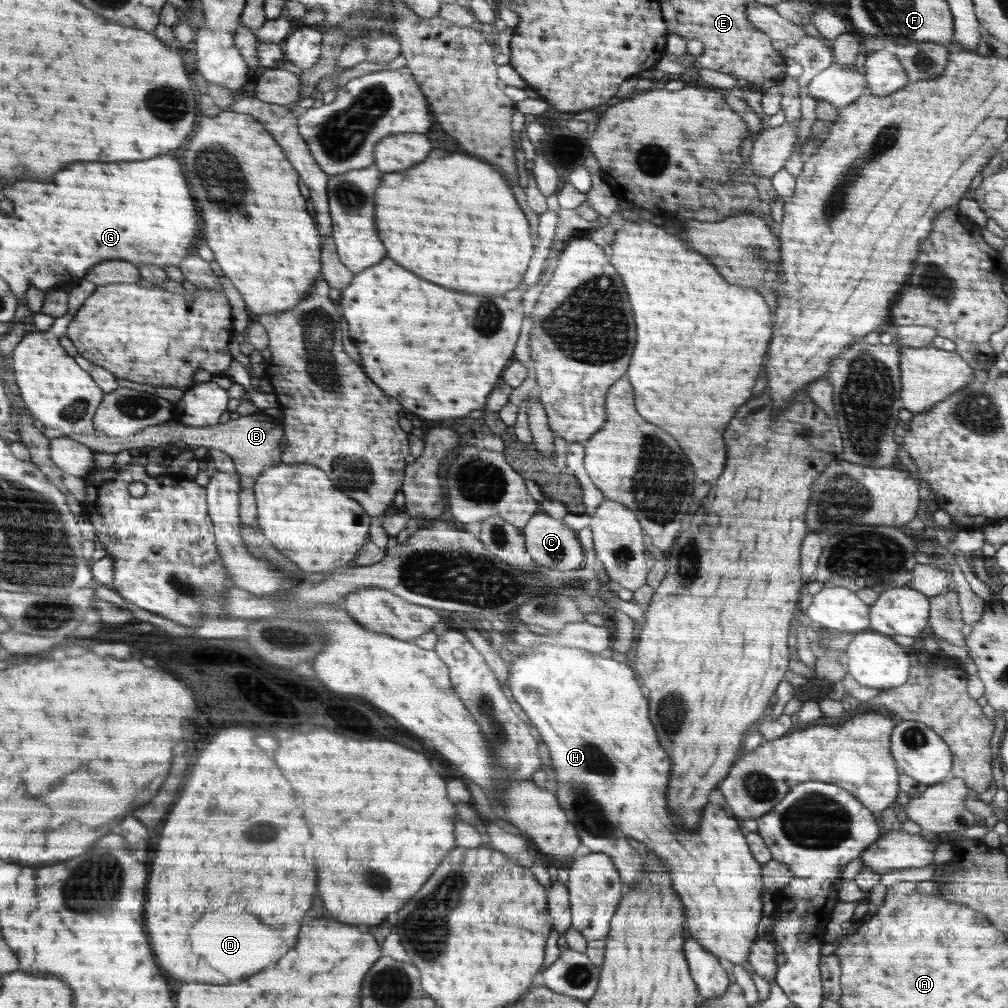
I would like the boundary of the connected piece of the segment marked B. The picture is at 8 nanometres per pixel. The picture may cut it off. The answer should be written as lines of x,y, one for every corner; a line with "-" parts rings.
265,412
253,413
240,416
238,419
231,419
228,423
207,427
195,427
186,422
184,418
176,417
172,421
162,422
142,430
138,434
129,437
110,437
106,434
88,432
84,434
70,434
68,437
90,446
95,451
118,454
124,450
138,448
143,452
150,448
163,448
171,445
176,440
184,440
190,447
199,451
202,446
210,450
218,448
228,452
234,457
235,471
238,476
250,476
256,478
263,474
271,466
280,464
282,461
284,428
282,421
267,415

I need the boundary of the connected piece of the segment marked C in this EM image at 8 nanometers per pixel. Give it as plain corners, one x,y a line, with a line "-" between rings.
539,511
520,531
525,538
526,550
536,566
560,572
582,566
584,556
576,530
568,528
563,520
556,520

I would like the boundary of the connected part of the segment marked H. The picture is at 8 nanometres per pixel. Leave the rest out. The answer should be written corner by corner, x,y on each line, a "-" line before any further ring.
536,643
536,645
526,649
526,652
515,657
512,663
507,663
507,670
508,675
505,681
507,688
504,692
517,707
517,710
528,716
528,723
540,732
540,738
546,744
548,754
550,754
550,766
554,770
554,778
558,782
558,792
556,792
558,794
558,806
562,806
562,810
566,810
566,814
570,814
570,822
574,822
574,826
578,826
578,838
582,840
585,852
600,852
610,855
622,880
626,878
624,881
628,886
634,884
640,878
640,870
644,870
642,860
640,860
642,856
638,856
638,852
634,852
628,838
644,842
660,858
666,858
666,862
670,862
670,866
674,866
674,882
678,882
678,894
682,894
682,898
686,898
686,902
690,902
690,936
692,938
690,938
690,946
686,946
686,958
690,958
690,974
694,976
694,982
698,982
698,994
701,994
702,1002
710,1000
710,998
722,997
722,994
726,993
731,983
728,976
726,976
726,972
722,970
722,966
718,964
719,959
727,962
729,966
742,966
745,962
749,962
750,950
753,948
754,942
757,942
757,940
754,940
758,936
758,926
756,924
762,918
762,906
764,906
764,902
762,902
764,882
762,882
762,872
760,872
762,866
752,858
752,854
748,850
748,844
746,844
746,838
738,828
738,822
734,826
734,818
730,818
720,806
710,806
710,810
706,810
706,822
702,822
700,834
684,832
684,830
678,830
674,826
674,822
672,822
672,818
666,810
666,772
670,774
672,764
666,760
664,750
660,750
660,746
656,742
656,736
654,736
654,728
650,726
650,720
648,720
649,700
646,700
644,694
640,692
640,686
638,686
632,670
626,664
622,664
622,662
616,661
612,657
604,658
602,655
598,656
598,654
592,654
588,650
576,647

